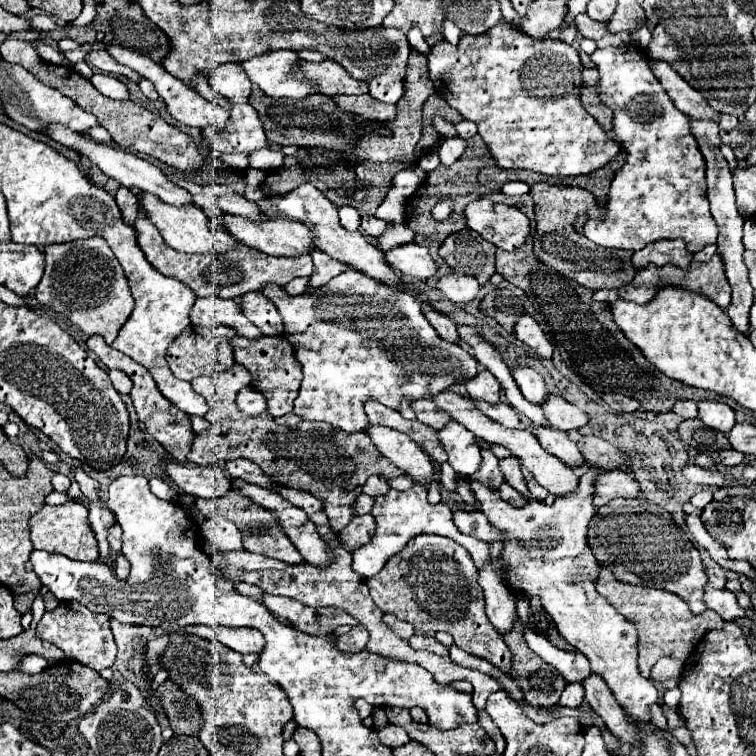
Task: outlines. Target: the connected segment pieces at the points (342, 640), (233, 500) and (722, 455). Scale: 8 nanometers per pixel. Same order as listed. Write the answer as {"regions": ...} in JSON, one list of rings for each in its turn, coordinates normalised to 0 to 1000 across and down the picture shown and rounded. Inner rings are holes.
{"regions":[[[[467,828],[459,839],[454,839],[454,841],[443,841],[443,839],[438,839],[440,844],[446,844],[446,849],[443,849],[443,854],[446,857],[451,857],[451,862],[478,862],[480,857],[483,857],[483,852],[485,852],[485,844],[488,844],[488,836],[485,836],[485,831],[483,828]]],[[[306,648],[306,653],[300,653],[300,659],[290,659],[290,661],[269,661],[269,659],[263,659],[263,661],[258,661],[258,669],[274,685],[282,683],[282,677],[287,677],[295,685],[311,690],[316,696],[316,701],[321,701],[321,722],[327,728],[348,733],[348,735],[358,735],[358,738],[372,741],[377,746],[398,746],[401,743],[398,733],[390,728],[385,714],[374,706],[374,701],[369,701],[369,693],[364,690],[364,680],[358,680],[358,675],[348,675],[348,672],[337,669],[329,659],[321,659],[313,648]]],[[[959,595],[959,598],[951,598],[951,614],[954,616],[975,616],[985,608],[985,601],[980,598],[972,598],[972,595]]]]}

